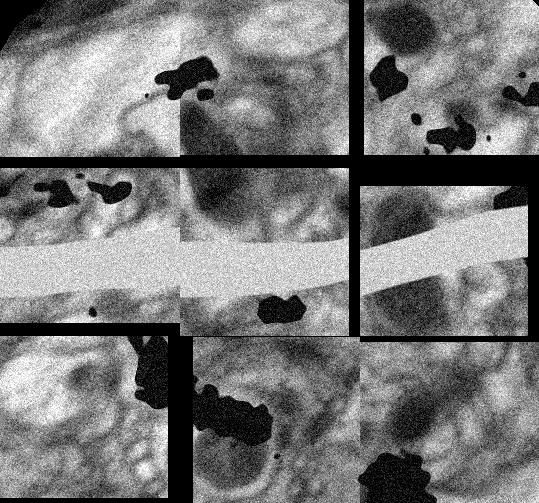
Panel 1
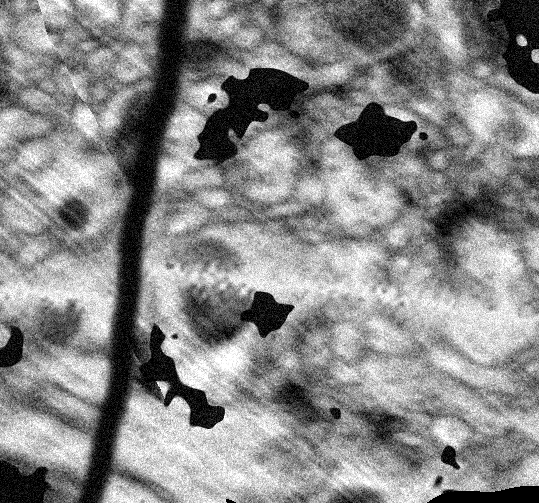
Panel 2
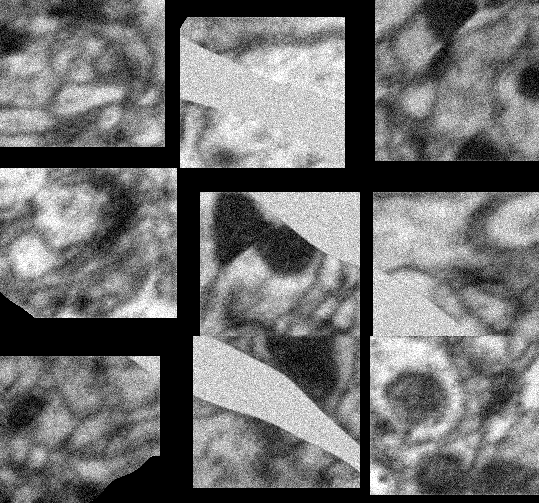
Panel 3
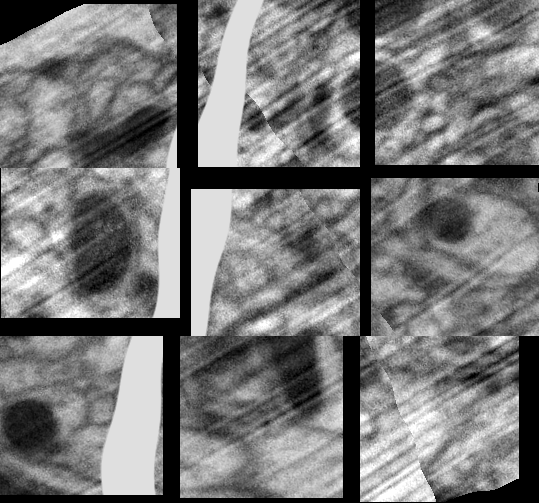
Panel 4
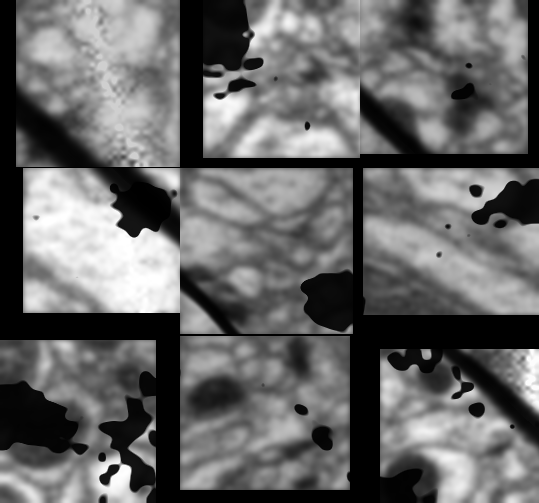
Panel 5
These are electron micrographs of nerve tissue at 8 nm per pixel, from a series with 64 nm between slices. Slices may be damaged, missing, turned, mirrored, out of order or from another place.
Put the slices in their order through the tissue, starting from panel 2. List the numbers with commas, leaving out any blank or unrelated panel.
2, 3, 5, 1, 4

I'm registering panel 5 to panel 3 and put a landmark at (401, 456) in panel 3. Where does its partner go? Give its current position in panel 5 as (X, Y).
(56, 479)

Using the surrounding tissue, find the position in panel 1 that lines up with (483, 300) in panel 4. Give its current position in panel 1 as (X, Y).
(60, 303)

